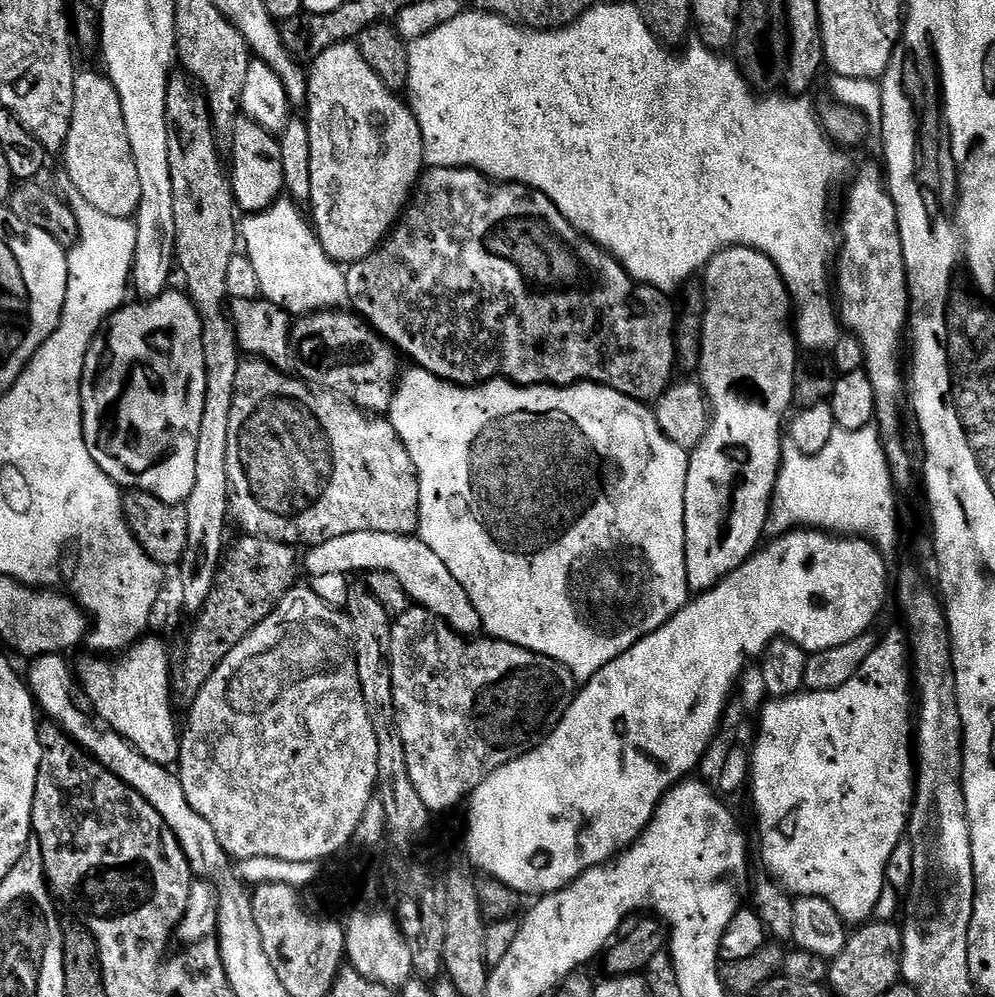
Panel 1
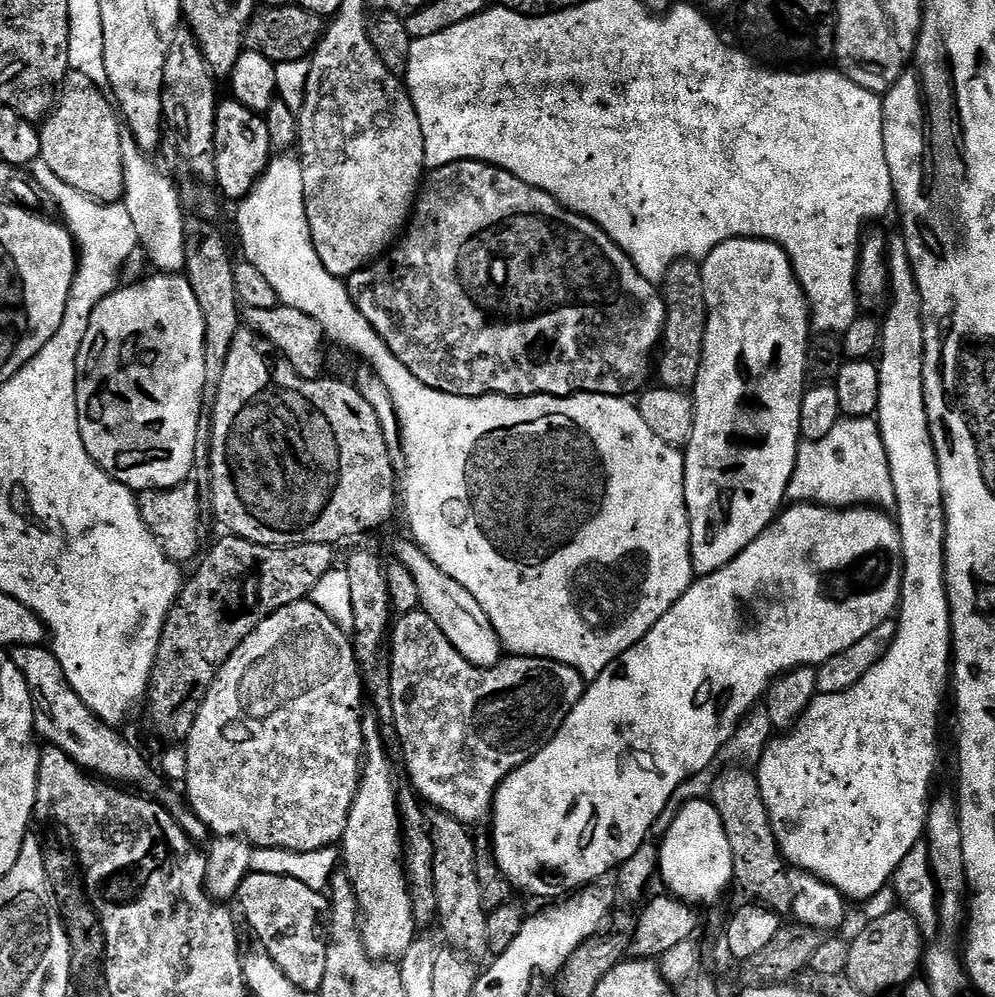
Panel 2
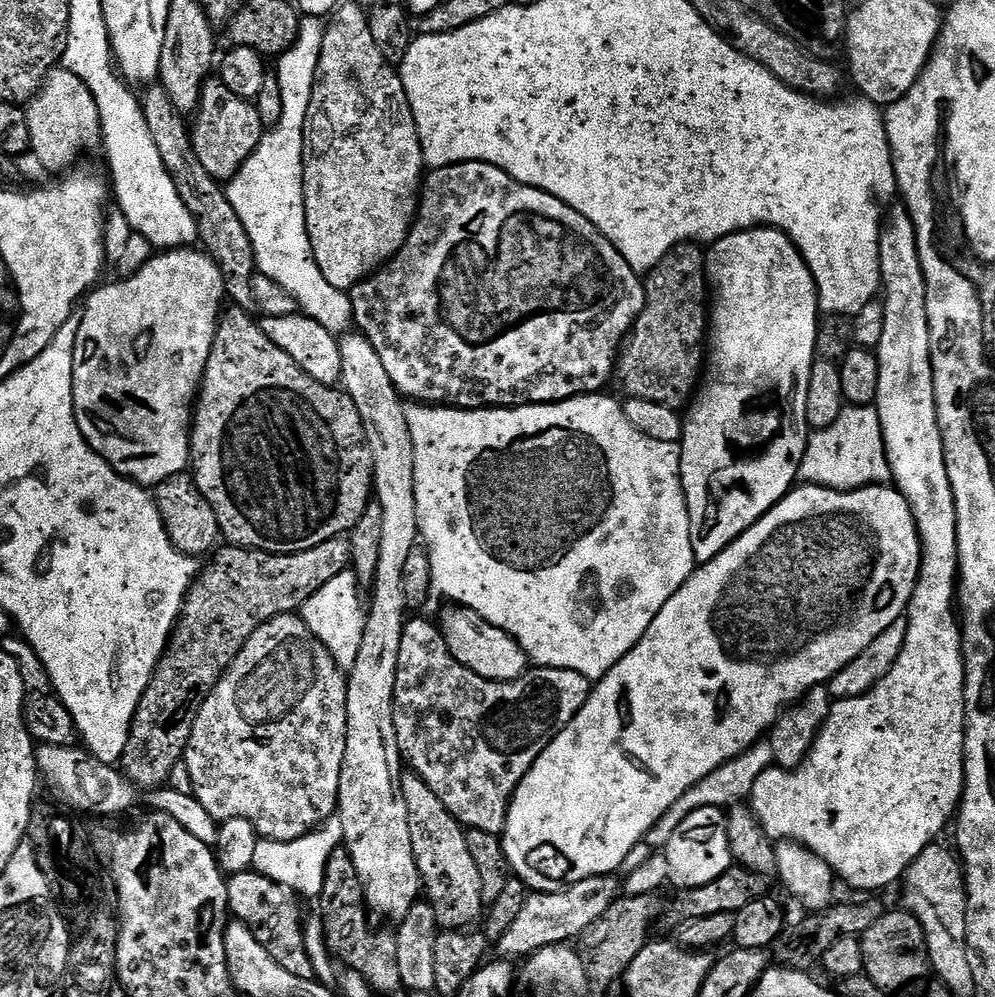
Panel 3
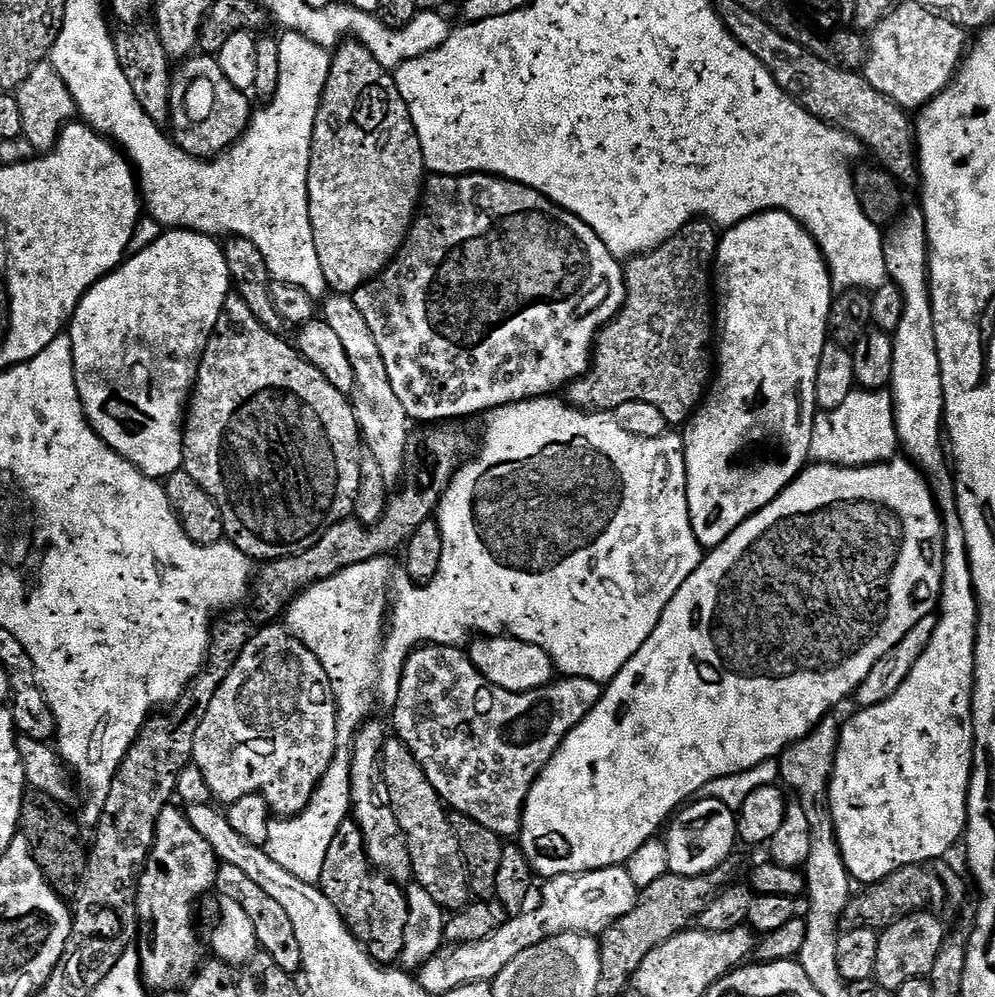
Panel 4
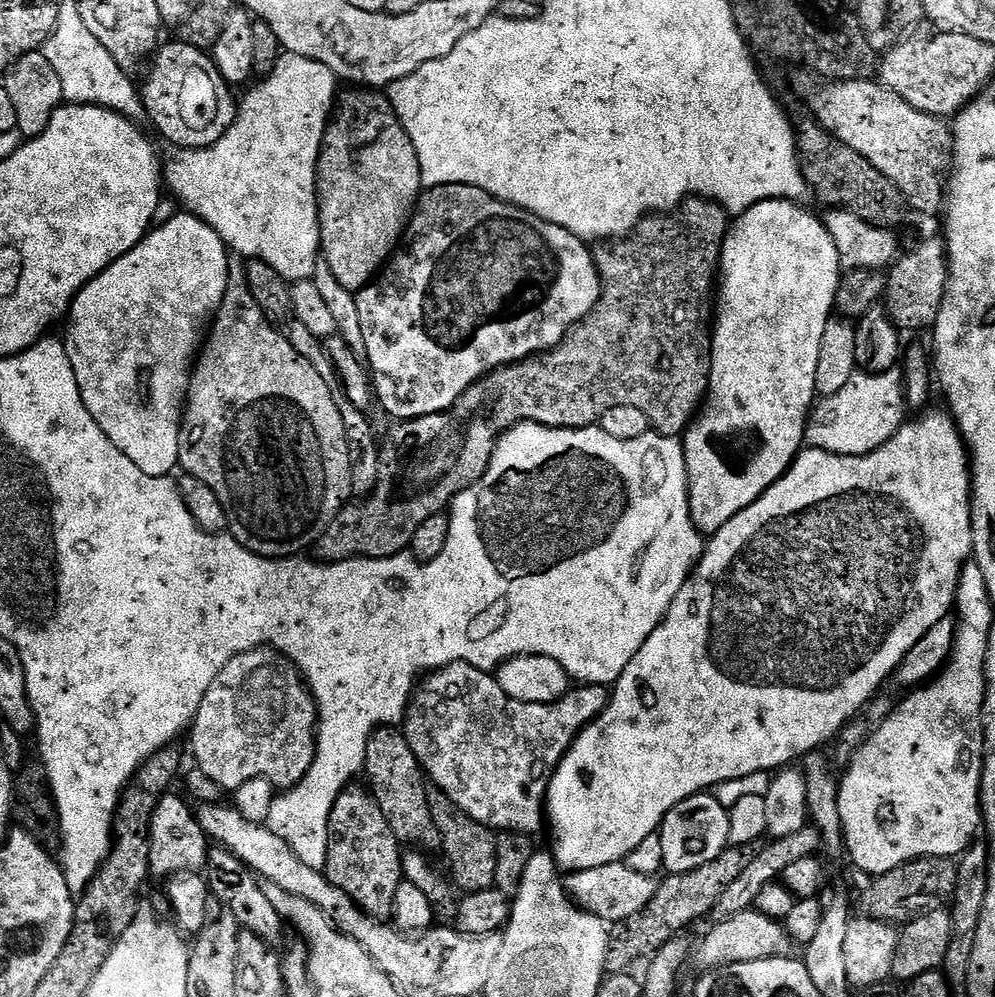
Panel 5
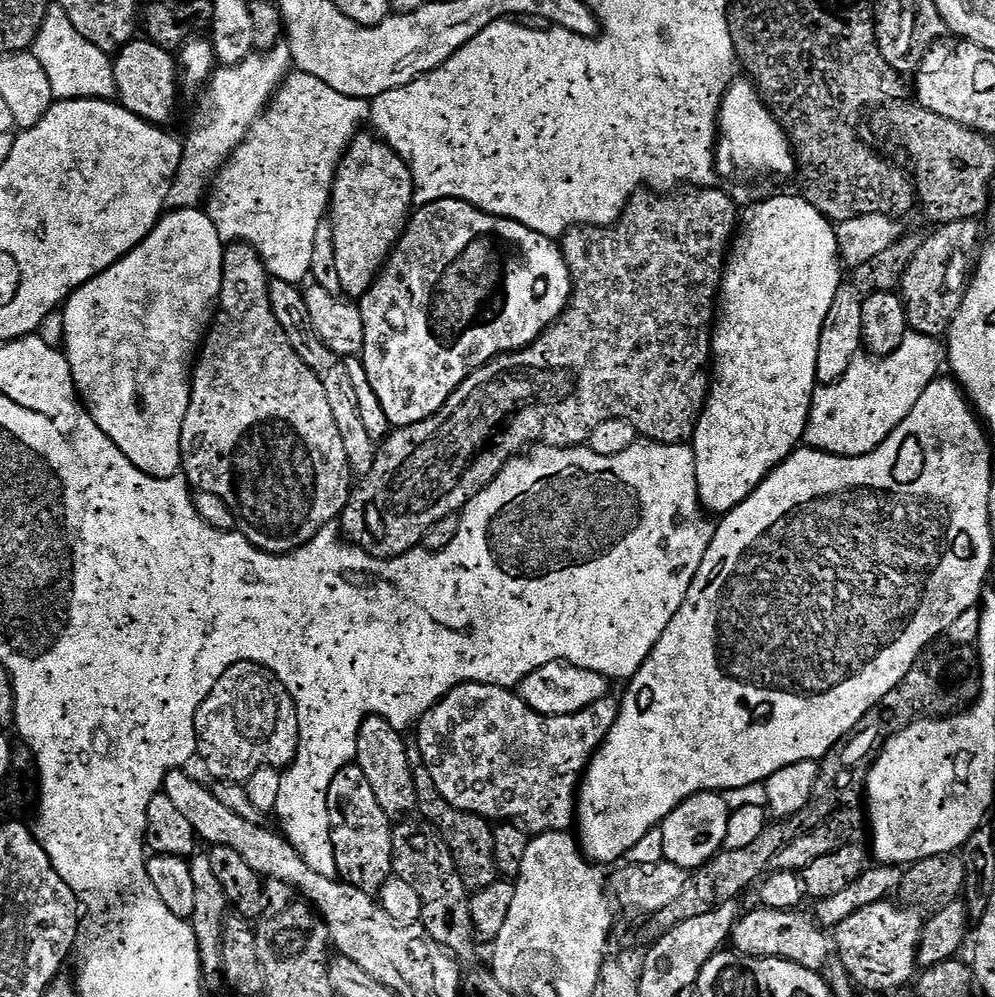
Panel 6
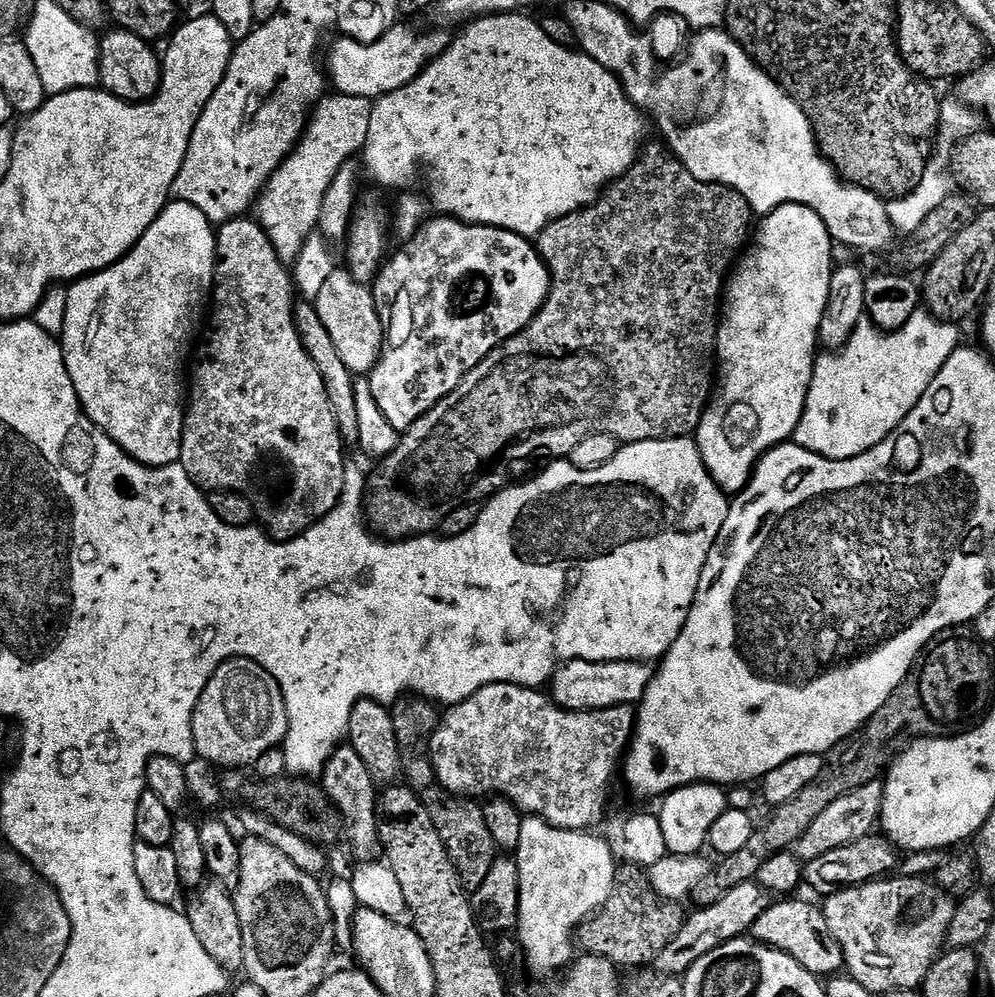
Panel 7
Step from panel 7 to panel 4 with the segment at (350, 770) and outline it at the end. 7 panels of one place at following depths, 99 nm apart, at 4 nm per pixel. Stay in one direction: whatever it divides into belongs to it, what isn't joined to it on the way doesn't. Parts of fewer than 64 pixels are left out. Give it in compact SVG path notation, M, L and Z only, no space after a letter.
M355 819L344 820L342 826L338 826L338 834L334 834L334 842L330 842L330 850L326 850L326 863L322 865L322 878L318 887L324 891L326 898L330 898L334 910L338 910L345 926L356 935L357 942L368 951L377 964L392 966L399 961L406 942L408 898L405 889L397 881L372 867L366 854L364 835L356 825Z

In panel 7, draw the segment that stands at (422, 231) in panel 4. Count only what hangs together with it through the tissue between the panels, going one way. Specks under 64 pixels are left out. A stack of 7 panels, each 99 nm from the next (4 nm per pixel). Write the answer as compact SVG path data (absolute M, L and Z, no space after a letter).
M443 214L435 218L437 220L429 219L421 224L420 231L403 245L404 249L393 260L391 257L383 265L380 275L371 285L376 309L386 317L384 351L381 352L380 360L370 374L372 393L374 402L378 402L378 410L386 414L386 422L390 422L390 426L394 426L401 434L407 432L408 427L418 422L435 404L446 399L464 381L466 374L470 374L470 370L477 368L492 351L506 343L512 336L519 334L540 313L540 308L548 297L548 289L552 286L552 277L548 274L548 267L544 265L543 258L536 251L535 243L529 237L519 236L510 230L491 228L485 224L465 224L462 220Z

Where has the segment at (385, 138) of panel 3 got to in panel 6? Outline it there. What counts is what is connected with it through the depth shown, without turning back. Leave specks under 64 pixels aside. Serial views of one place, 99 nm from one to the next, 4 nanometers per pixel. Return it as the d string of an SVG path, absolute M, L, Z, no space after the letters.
M364 130L350 141L333 178L330 205L338 282L345 297L359 298L372 289L372 283L408 227L415 194L411 167L385 140Z

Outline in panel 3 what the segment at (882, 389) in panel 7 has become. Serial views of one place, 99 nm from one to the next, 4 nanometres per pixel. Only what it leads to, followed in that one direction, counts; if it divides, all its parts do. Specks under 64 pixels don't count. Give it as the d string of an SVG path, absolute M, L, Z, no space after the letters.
M845 410L834 426L815 429L808 438L799 479L804 484L817 484L819 488L833 488L839 492L852 492L871 484L888 484L892 471L882 438L882 422L876 411Z

